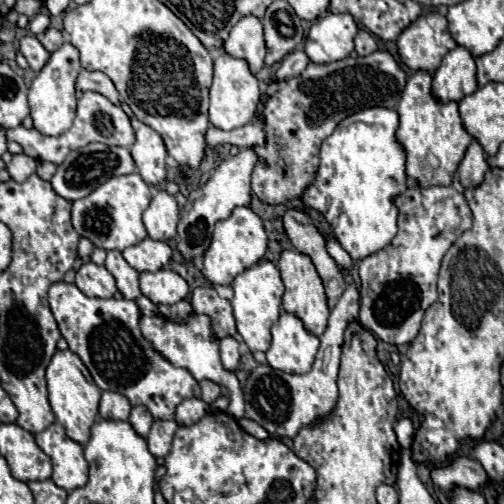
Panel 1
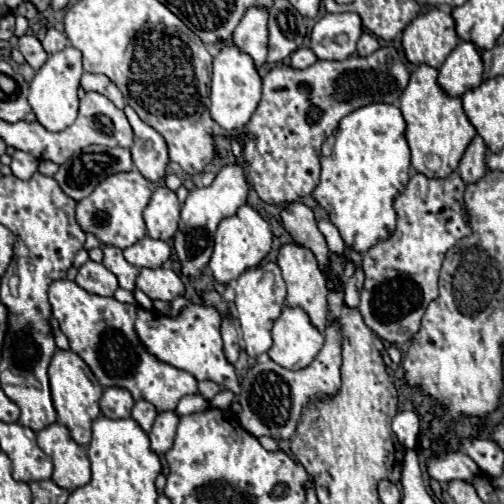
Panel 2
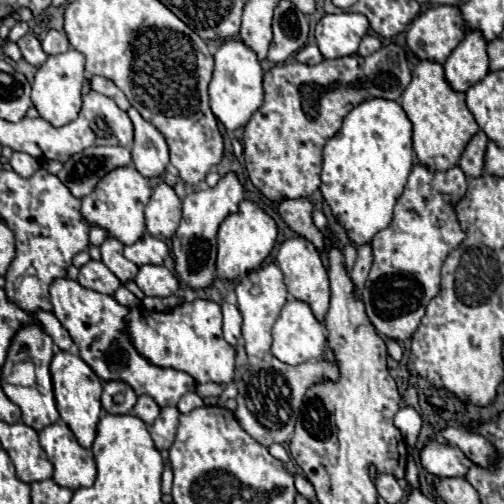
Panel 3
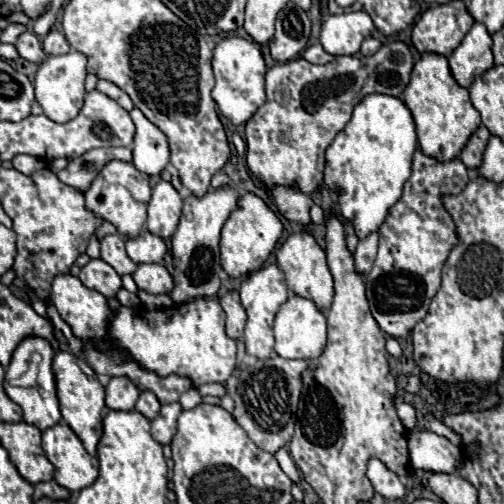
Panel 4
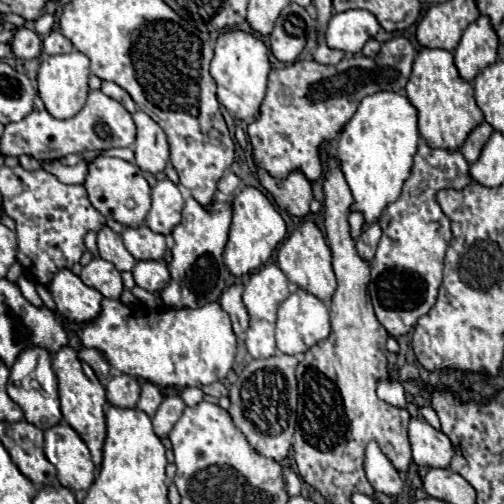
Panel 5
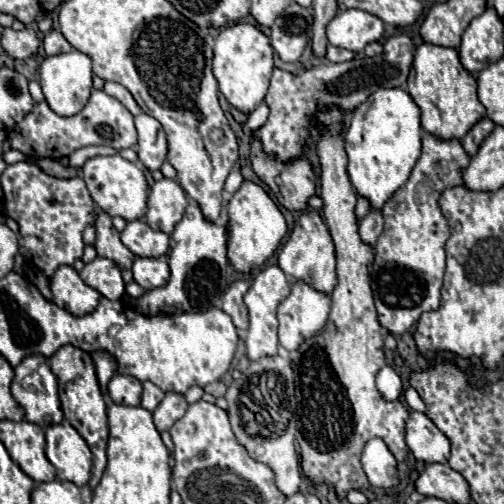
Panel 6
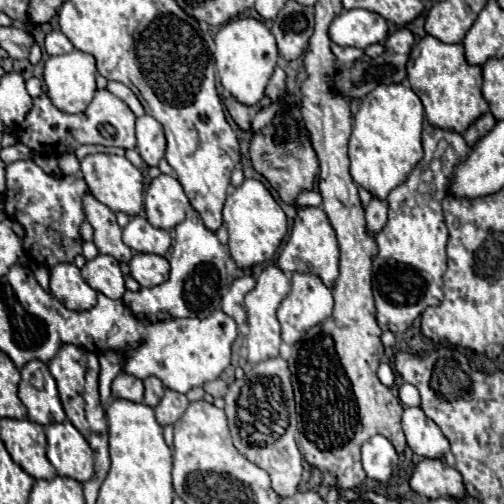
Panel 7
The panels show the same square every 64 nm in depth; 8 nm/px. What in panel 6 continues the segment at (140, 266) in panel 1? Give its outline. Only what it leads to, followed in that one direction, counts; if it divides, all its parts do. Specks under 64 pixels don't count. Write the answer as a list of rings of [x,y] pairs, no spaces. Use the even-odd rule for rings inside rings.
[[[144,220],[128,222],[124,232],[120,234],[122,244],[140,258],[160,258],[168,250],[170,236],[164,232],[152,230]]]

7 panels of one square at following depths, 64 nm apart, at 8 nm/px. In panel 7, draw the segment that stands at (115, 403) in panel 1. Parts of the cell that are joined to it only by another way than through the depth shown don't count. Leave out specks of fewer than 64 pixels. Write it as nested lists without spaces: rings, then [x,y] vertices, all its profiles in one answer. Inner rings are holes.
[[[120,372],[112,382],[112,396],[130,402],[142,402],[144,398],[144,384],[136,376]]]

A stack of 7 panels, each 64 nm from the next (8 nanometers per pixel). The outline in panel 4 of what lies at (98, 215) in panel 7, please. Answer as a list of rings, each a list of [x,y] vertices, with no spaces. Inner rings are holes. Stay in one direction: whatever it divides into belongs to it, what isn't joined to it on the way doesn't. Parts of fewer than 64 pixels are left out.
[[[110,234],[110,236],[106,236],[106,238],[100,240],[100,258],[106,264],[110,264],[120,276],[136,272],[136,262],[132,262],[126,256],[124,240],[118,234]]]

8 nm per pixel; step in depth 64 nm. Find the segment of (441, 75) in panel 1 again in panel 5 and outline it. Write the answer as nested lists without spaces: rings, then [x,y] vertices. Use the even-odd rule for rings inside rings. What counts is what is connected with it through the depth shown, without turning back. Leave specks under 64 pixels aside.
[[[480,16],[466,28],[462,44],[458,44],[458,48],[454,50],[454,64],[460,78],[472,82],[480,70],[496,62],[496,50],[496,30],[490,26],[490,20],[486,16]]]

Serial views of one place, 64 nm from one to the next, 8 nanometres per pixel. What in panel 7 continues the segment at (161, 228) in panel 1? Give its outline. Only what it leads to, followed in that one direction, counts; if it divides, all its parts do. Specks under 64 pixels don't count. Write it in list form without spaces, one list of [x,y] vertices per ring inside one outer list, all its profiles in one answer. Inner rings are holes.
[[[160,174],[152,180],[152,184],[146,190],[146,220],[156,228],[164,228],[168,232],[174,230],[174,226],[186,218],[188,206],[190,202],[184,194],[184,188],[174,176]]]

